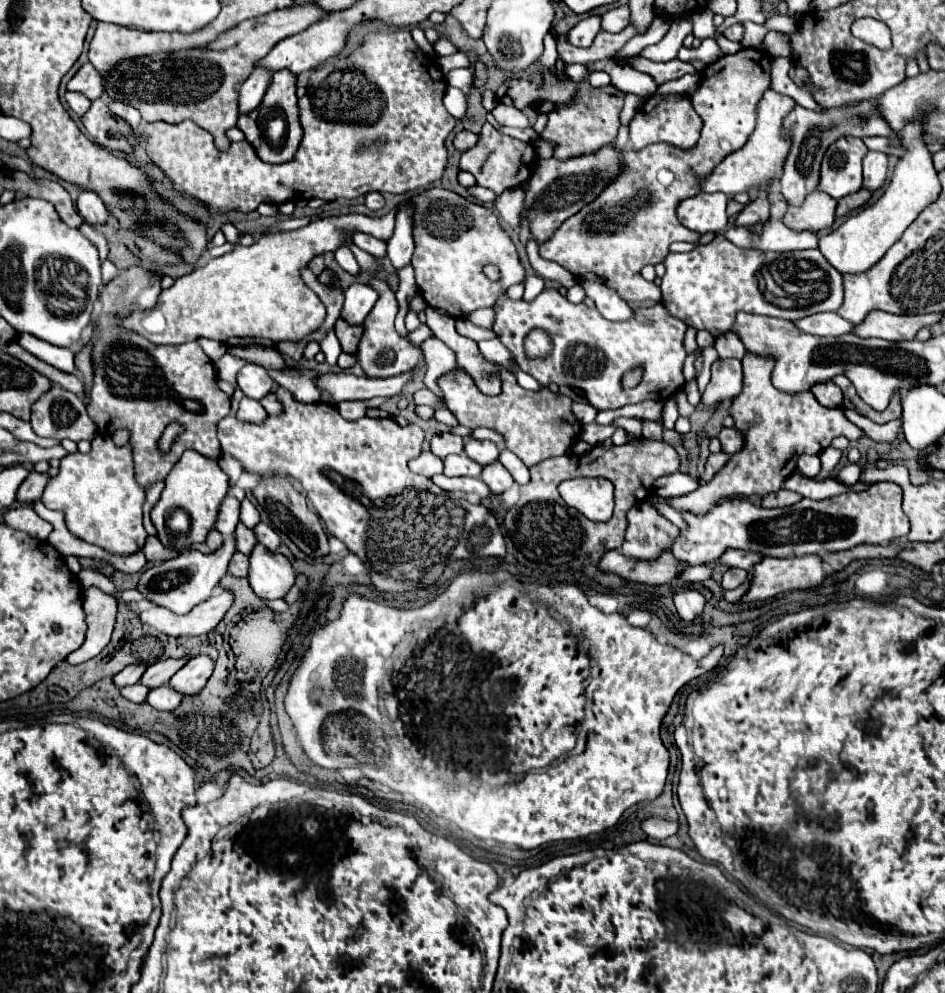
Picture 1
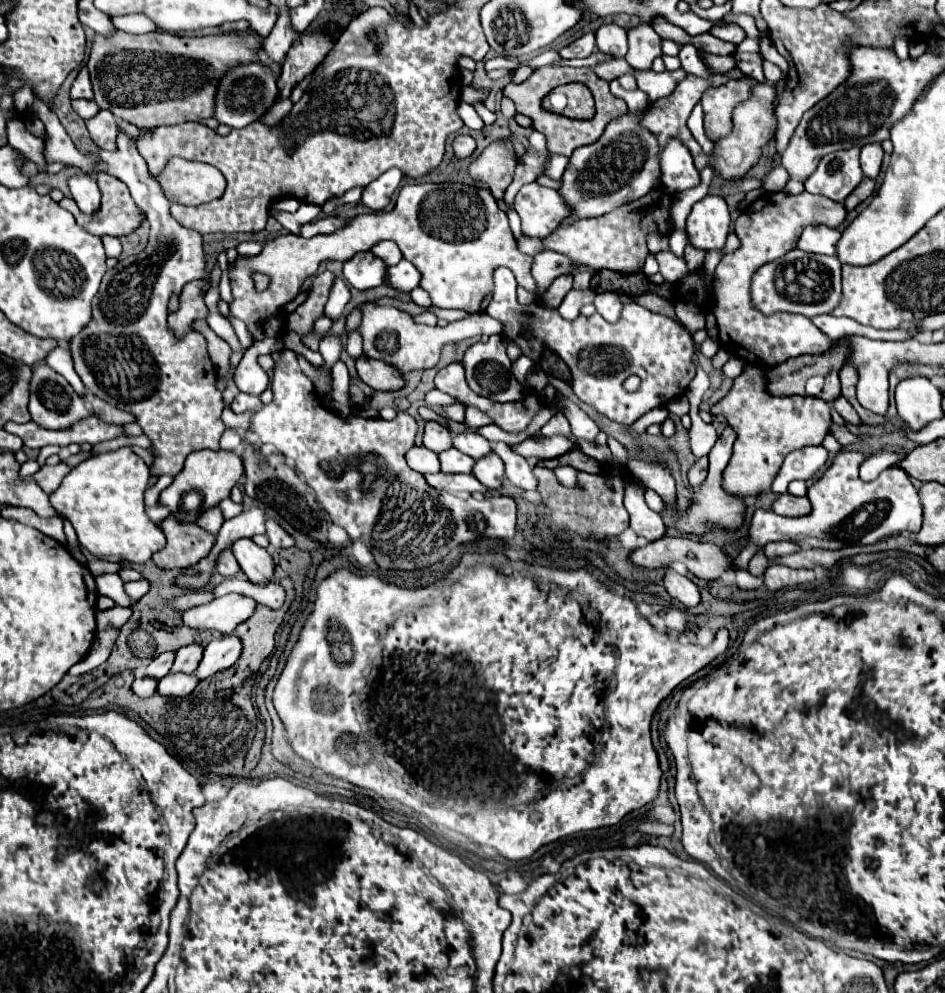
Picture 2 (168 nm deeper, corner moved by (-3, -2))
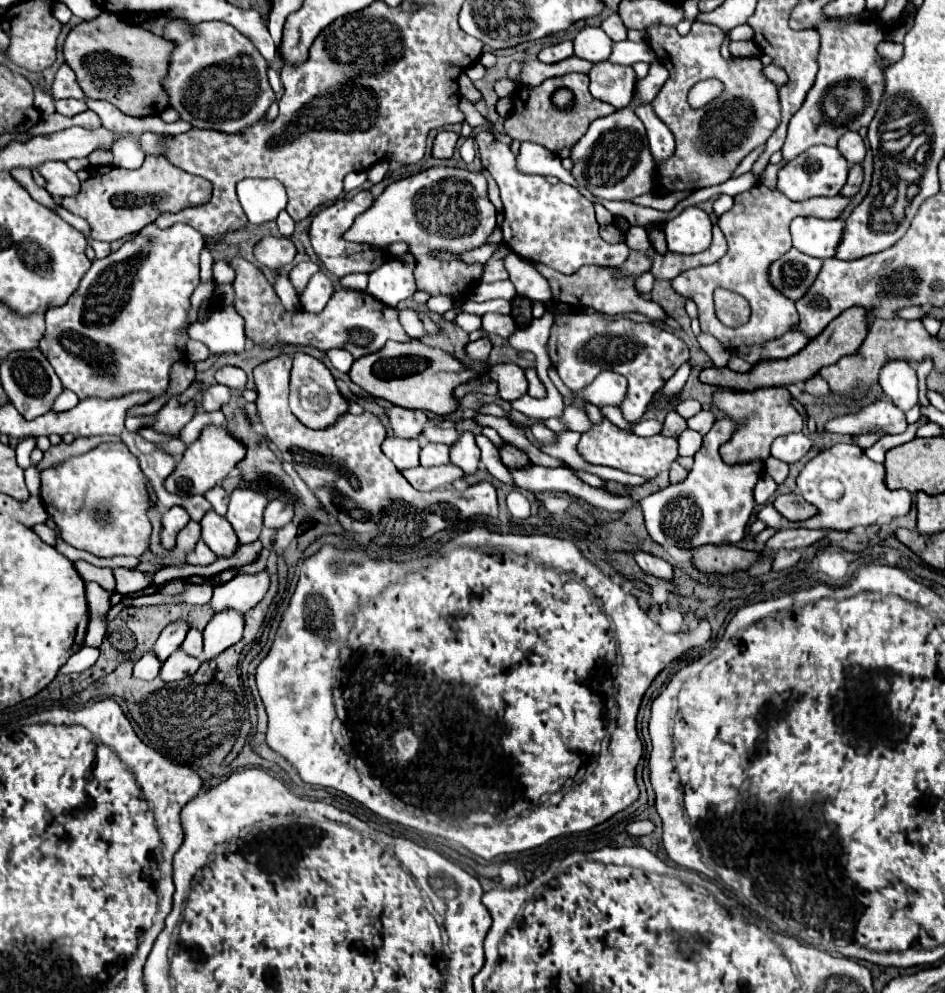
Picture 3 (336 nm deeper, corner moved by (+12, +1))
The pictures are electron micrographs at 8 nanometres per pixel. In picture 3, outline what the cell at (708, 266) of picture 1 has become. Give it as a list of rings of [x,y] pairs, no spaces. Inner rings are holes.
[[[792,247],[786,255],[782,255],[770,265],[768,277],[774,289],[778,289],[792,301],[798,301],[800,297],[804,297],[804,293],[808,293],[820,269],[822,269],[820,259],[808,257]]]

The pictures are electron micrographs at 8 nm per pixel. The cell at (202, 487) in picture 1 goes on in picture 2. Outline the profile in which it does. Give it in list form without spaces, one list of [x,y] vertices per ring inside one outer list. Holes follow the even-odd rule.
[[[199,450],[199,452],[193,452],[191,456],[187,456],[185,468],[175,476],[173,484],[161,492],[161,504],[169,506],[171,514],[179,516],[181,520],[195,522],[195,516],[199,512],[185,512],[183,510],[183,496],[189,490],[199,490],[203,494],[201,510],[207,510],[211,506],[217,506],[221,500],[229,498],[231,488],[239,482],[241,476],[243,476],[243,460],[235,452],[227,452],[227,450]]]

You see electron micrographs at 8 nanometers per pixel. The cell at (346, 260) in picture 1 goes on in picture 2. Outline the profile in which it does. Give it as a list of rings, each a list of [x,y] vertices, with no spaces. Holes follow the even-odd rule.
[[[359,252],[343,264],[345,280],[357,290],[377,288],[385,282],[385,262],[373,252]]]

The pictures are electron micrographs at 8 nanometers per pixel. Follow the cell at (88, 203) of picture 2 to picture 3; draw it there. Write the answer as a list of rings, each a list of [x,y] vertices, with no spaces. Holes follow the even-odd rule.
[[[48,161],[38,167],[46,179],[46,191],[52,197],[74,197],[80,191],[80,181],[74,171],[66,167],[64,161]]]

